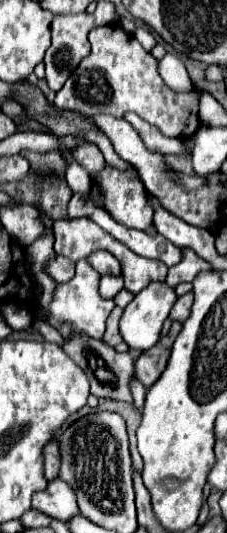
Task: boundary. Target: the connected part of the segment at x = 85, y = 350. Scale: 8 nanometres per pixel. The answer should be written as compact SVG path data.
M77 336L77 338L65 340L63 350L87 374L87 378L91 382L93 396L121 400L121 402L133 402L129 382L135 376L135 360L131 358L131 354L117 354L111 346L97 342L97 340L91 340L89 336Z

